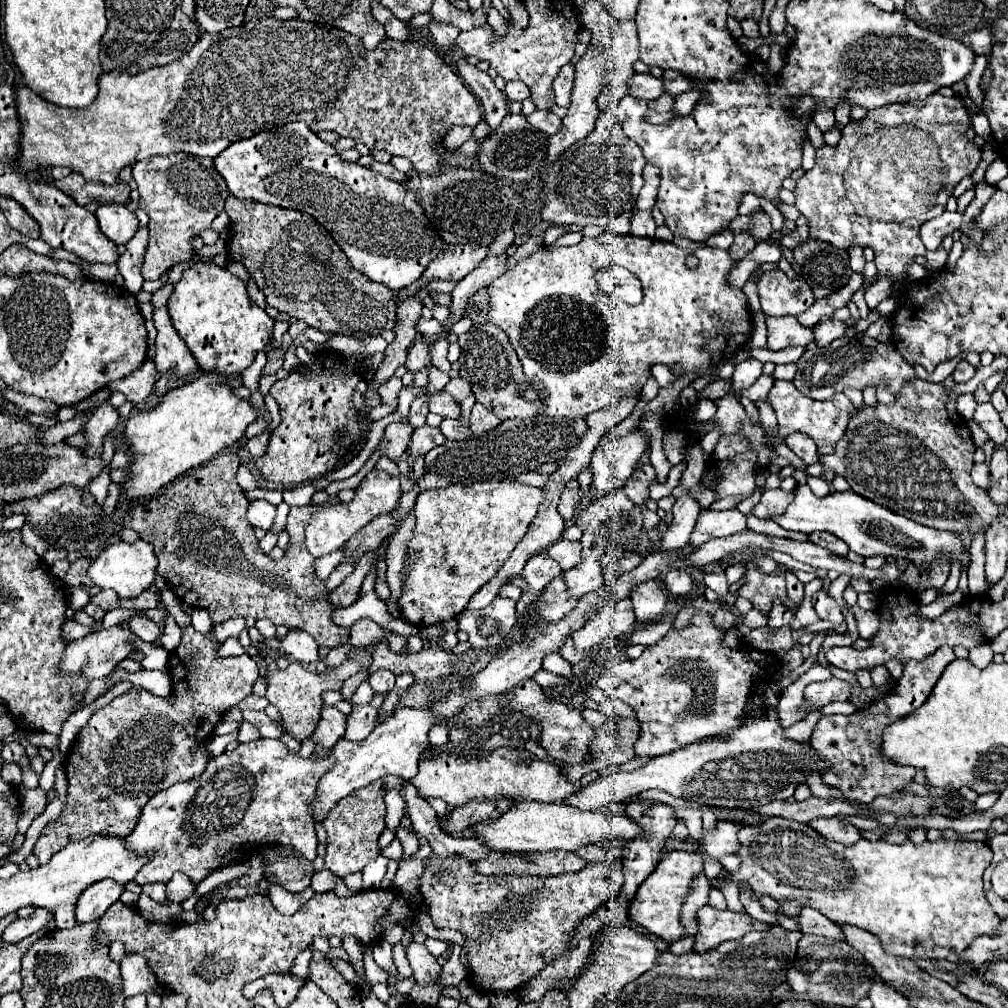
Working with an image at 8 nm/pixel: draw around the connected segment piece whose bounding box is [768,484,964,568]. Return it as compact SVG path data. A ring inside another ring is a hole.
M808 484L796 486L794 500L786 506L786 510L776 518L768 518L768 520L774 520L784 530L798 530L806 534L830 532L838 536L842 542L846 542L848 548L860 556L876 556L876 554L896 556L896 558L910 560L918 568L928 568L926 560L932 556L944 554L946 558L956 556L958 560L962 560L964 556L958 534L940 532L936 528L922 526L910 518L900 518L900 514L892 514L892 510L884 510L884 506L876 506L876 502L860 498L852 490L830 492L828 496L818 498L808 488Z

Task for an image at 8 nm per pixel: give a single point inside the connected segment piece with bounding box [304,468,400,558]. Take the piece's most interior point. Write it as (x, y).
(332, 525)

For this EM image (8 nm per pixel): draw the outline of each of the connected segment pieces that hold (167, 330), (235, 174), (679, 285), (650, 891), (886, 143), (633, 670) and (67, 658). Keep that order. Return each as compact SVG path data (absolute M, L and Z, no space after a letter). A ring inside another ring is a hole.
M154 308L152 316L158 336L156 336L156 356L154 364L160 374L174 374L178 378L184 378L192 372L196 372L198 364L194 356L190 354L186 342L178 336L176 328L172 326L172 318L166 308Z
M292 122L284 126L276 126L272 130L264 130L252 138L238 140L228 146L216 160L216 170L224 176L230 194L240 200L256 200L262 204L292 208L310 214L316 218L336 240L336 244L344 250L348 260L356 270L360 270L372 282L380 282L390 290L402 290L416 282L432 258L440 252L444 242L436 230L432 230L430 222L424 216L424 210L416 198L416 194L402 188L400 182L392 182L378 172L368 170L366 166L352 164L342 160L334 146L320 140L306 122Z
M604 232L596 238L584 236L578 244L566 248L544 246L488 286L488 320L506 330L522 362L524 374L538 378L548 392L546 404L540 410L542 416L584 418L590 412L608 408L620 398L636 396L648 380L648 368L652 364L682 364L686 372L700 370L702 376L710 368L714 368L718 380L732 378L734 366L730 360L736 350L746 342L748 328L752 332L752 318L746 294L728 284L728 272L732 266L736 266L736 262L730 258L728 250L710 246L696 250L696 268L688 268L686 258L688 252L674 246L672 242L662 242L658 238L646 236ZM610 264L624 266L626 270L634 272L634 276L642 282L644 300L640 306L614 302L596 288L596 270Z
M668 852L658 862L656 870L652 872L652 878L646 878L640 888L636 890L636 896L632 898L628 906L628 916L632 922L642 926L648 934L654 934L656 938L662 938L664 942L676 942L684 928L680 926L680 908L684 902L684 896L688 894L690 878L694 878L698 872L702 872L702 858L700 854L688 854L688 852Z
M932 94L924 102L912 104L890 104L870 110L860 122L848 122L842 130L838 146L824 146L816 150L816 164L800 180L796 180L796 208L808 220L810 236L830 242L842 250L852 244L870 246L876 252L876 267L879 279L865 292L865 301L870 308L878 306L884 298L892 296L892 284L888 274L906 274L908 264L914 256L924 256L924 244L920 242L920 224L940 216L946 210L946 202L952 196L954 186L970 176L980 158L982 150L966 138L968 114L964 110L962 98L944 98L942 94Z
M696 612L690 624L682 630L670 630L668 636L652 646L648 646L640 658L626 660L618 664L610 664L596 678L596 686L608 696L626 702L634 708L636 718L640 722L640 738L634 746L638 756L658 756L678 750L686 744L698 742L716 734L730 734L738 726L738 718L744 716L748 698L752 696L752 688L756 682L766 682L778 676L780 658L772 652L764 652L758 648L750 648L740 644L738 648L728 648L724 644L724 630L714 626L714 620L706 612Z
M114 626L70 642L58 670L60 674L84 674L88 680L106 678L116 664L134 650L128 642L130 638L134 638L134 634L128 634L124 626Z

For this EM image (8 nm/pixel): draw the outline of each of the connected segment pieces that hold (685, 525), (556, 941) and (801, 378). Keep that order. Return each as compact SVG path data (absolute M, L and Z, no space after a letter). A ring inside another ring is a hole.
M682 496L676 500L672 508L672 524L662 534L660 542L656 542L648 552L660 552L660 550L676 550L688 544L690 534L696 524L696 514L700 514L700 506L694 498Z
M610 842L604 846L608 858L604 862L586 864L580 872L560 876L482 876L472 870L470 860L462 858L432 858L420 878L422 904L436 928L454 928L462 932L470 958L470 974L476 988L484 992L514 990L536 976L546 962L562 956L574 934L574 926L580 918L592 914L602 902L616 896L622 888L622 842Z
M842 336L830 342L828 346L824 346L824 350L820 350L818 346L806 348L802 358L798 360L798 372L792 382L794 386L798 386L798 390L804 396L810 396L814 400L826 400L848 386L862 390L868 384L880 386L880 382L886 382L892 394L898 394L906 378L914 378L914 376L916 376L914 368L908 362L904 362L904 358L898 354L898 350L892 344L882 344L868 336L862 338Z

